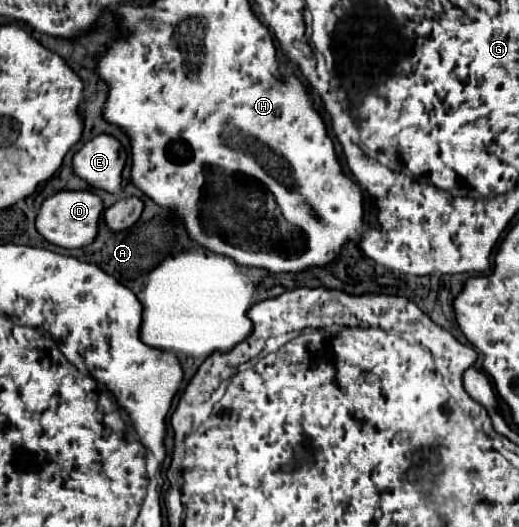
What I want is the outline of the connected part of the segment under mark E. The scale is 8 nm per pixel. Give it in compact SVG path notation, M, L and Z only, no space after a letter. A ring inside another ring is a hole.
M98 135L74 155L74 173L92 187L118 193L126 167L126 153L122 157L122 149L124 147L116 137Z

